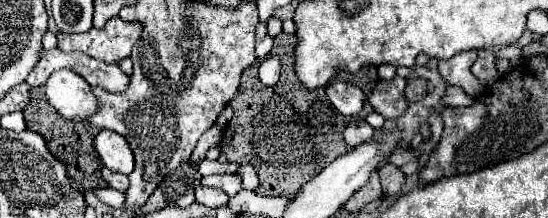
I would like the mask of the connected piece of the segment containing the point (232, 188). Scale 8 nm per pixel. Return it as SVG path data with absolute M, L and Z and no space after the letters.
M217 174L217 176L207 176L201 180L205 186L217 186L223 192L227 192L229 196L235 196L239 190L243 190L241 186L241 176L239 174Z

